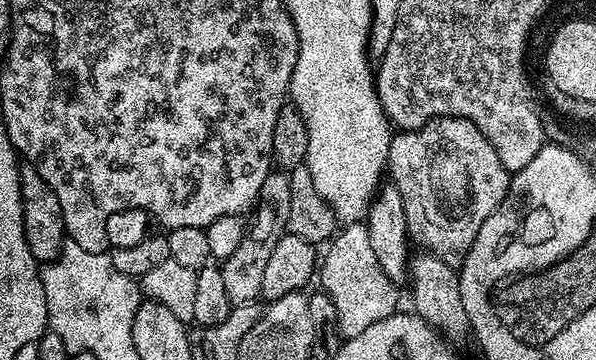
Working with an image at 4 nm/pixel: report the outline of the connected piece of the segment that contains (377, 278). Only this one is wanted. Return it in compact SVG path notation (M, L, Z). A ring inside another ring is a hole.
M363 222L341 226L326 250L328 252L325 255L323 252L318 267L318 283L320 279L319 286L338 309L338 329L344 339L358 337L358 333L370 329L370 325L397 314L397 284L382 273L382 265L378 265L378 257L370 245L368 229Z

